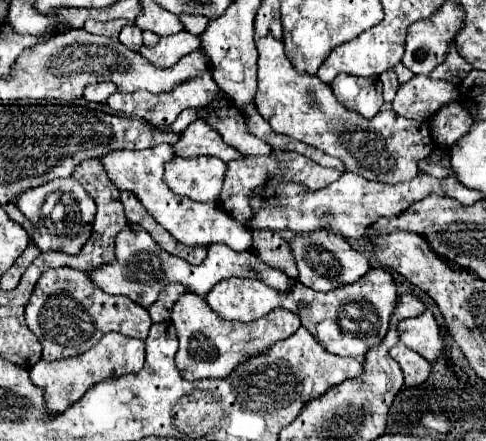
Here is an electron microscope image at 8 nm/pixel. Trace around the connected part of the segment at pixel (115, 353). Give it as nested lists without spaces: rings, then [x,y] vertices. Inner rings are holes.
[[[120,333],[104,335],[90,351],[68,357],[68,359],[56,359],[56,361],[40,361],[30,369],[32,381],[44,389],[46,395],[46,407],[52,413],[64,411],[68,405],[78,401],[94,383],[108,379],[108,377],[120,377],[128,373],[138,373],[144,365],[144,341],[134,337],[124,337]]]

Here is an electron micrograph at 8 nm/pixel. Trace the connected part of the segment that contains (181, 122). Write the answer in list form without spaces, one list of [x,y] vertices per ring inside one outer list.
[[[190,107],[190,109],[184,109],[180,115],[178,115],[178,119],[168,127],[170,131],[184,131],[192,121],[196,121],[198,119],[198,109],[194,109],[194,107]]]

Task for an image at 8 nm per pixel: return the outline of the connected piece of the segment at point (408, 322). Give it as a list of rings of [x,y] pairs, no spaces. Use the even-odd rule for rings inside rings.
[[[426,309],[418,317],[402,319],[398,323],[398,335],[404,345],[408,345],[412,351],[420,353],[430,363],[440,355],[442,351],[442,339],[440,329],[436,325],[434,315]]]

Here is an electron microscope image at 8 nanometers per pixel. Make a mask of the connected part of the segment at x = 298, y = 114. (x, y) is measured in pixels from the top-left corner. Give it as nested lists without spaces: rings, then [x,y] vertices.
[[[264,37],[256,41],[256,49],[258,49],[258,89],[254,95],[254,103],[256,103],[256,109],[262,113],[262,117],[270,123],[270,127],[276,133],[290,135],[332,157],[338,157],[346,165],[346,171],[362,173],[362,177],[370,181],[402,183],[402,181],[414,179],[420,173],[416,167],[418,159],[428,157],[434,149],[434,141],[432,141],[428,123],[400,117],[392,109],[380,111],[374,119],[364,121],[360,115],[356,115],[356,111],[348,111],[346,107],[342,107],[338,99],[334,97],[332,89],[326,83],[322,83],[316,75],[298,75],[286,57],[282,41]]]

